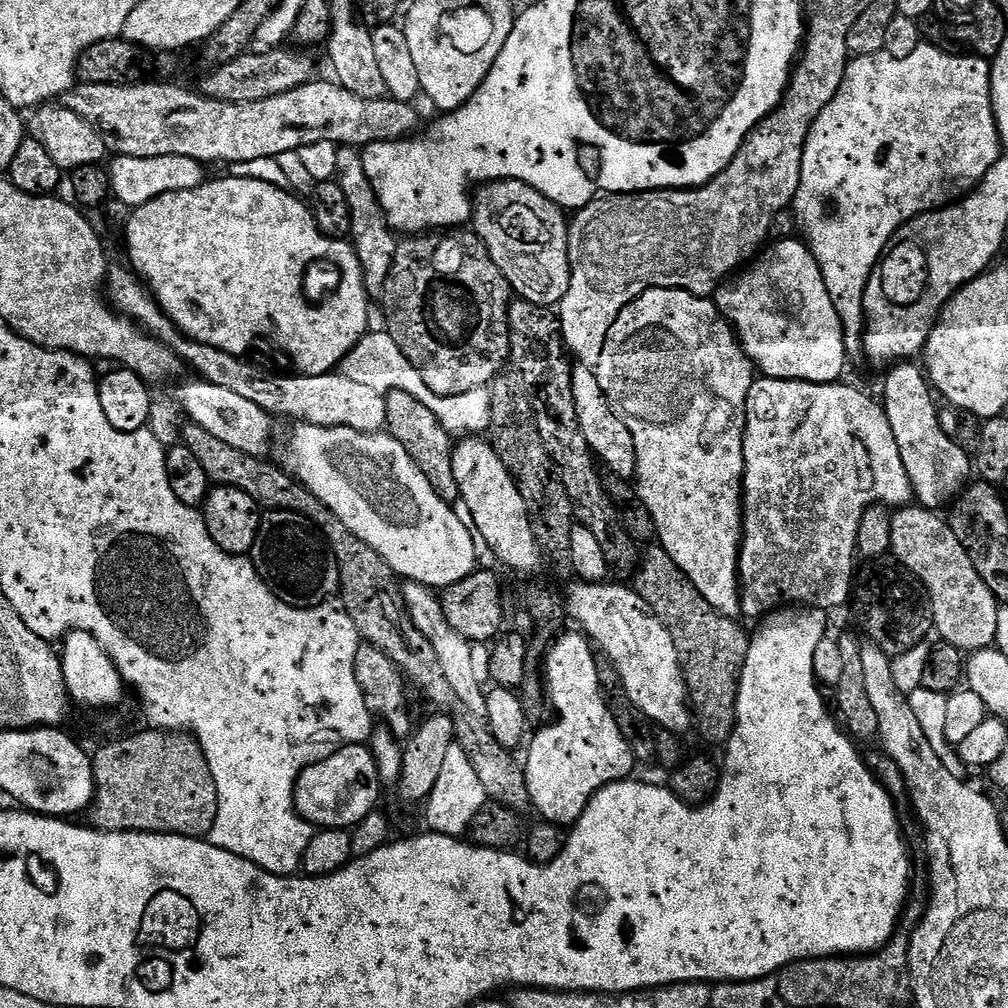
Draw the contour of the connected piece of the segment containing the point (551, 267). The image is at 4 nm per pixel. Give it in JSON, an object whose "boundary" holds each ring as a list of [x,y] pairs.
{"boundary":[[[494,180],[483,185],[475,193],[470,221],[489,258],[509,280],[513,293],[543,308],[558,306],[570,286],[569,223],[565,209],[517,180]]]}

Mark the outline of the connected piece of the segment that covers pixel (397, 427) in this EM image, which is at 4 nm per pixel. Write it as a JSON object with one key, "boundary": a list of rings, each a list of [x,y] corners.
{"boundary":[[[389,392],[385,395],[386,402],[386,431],[393,436],[402,446],[406,446],[406,454],[414,458],[418,470],[426,474],[426,482],[446,503],[455,505],[460,500],[458,482],[454,478],[454,466],[452,465],[452,450],[454,447],[453,437],[448,435],[448,431],[430,414],[427,406],[422,406],[416,398],[405,392]]]}

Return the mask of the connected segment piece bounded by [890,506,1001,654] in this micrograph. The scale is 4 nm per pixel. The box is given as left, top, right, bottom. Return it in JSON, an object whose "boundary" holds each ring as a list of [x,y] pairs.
{"boundary":[[[904,506],[892,512],[890,542],[908,547],[907,563],[918,567],[918,575],[932,601],[932,626],[945,644],[952,644],[965,654],[980,652],[996,643],[998,610],[1001,605],[974,570],[970,554],[954,534],[951,523],[939,511],[919,506]]]}

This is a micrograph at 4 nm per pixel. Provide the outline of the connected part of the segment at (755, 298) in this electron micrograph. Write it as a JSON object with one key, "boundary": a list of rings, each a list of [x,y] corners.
{"boundary":[[[803,239],[778,240],[771,246],[773,248],[765,247],[747,267],[721,283],[714,303],[732,325],[748,359],[759,371],[760,368],[764,371],[761,373],[765,377],[773,380],[805,380],[811,384],[837,383],[843,377],[840,375],[844,372],[846,361],[844,327],[838,318],[838,310],[834,310],[834,302],[830,302],[830,290],[826,290],[822,270]]]}

